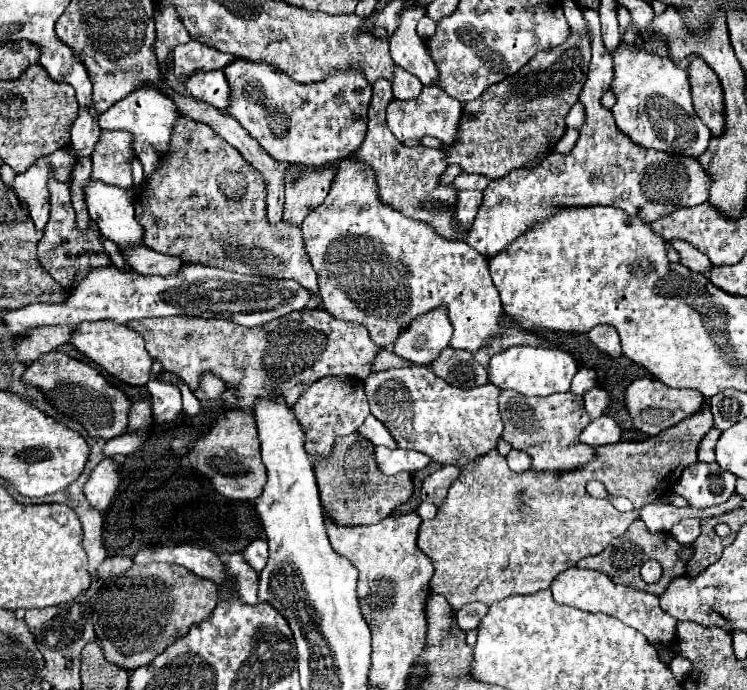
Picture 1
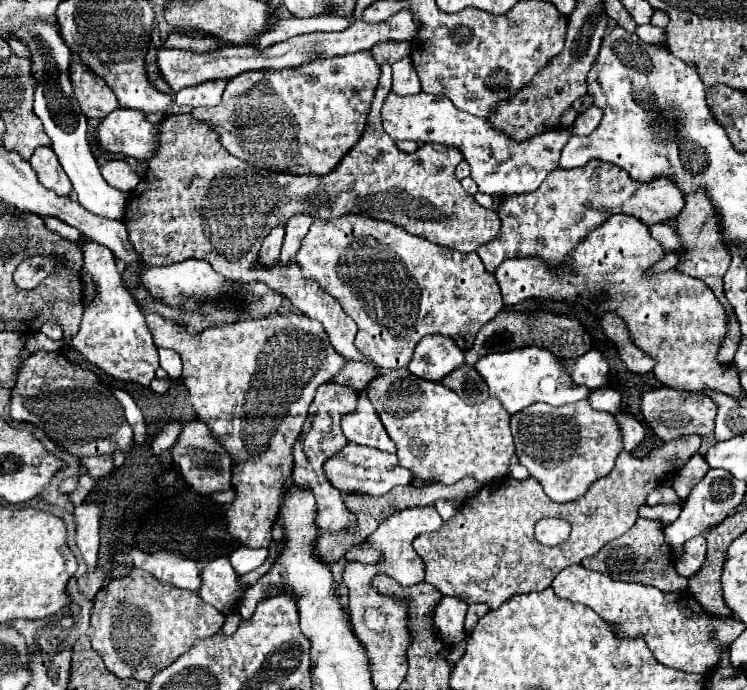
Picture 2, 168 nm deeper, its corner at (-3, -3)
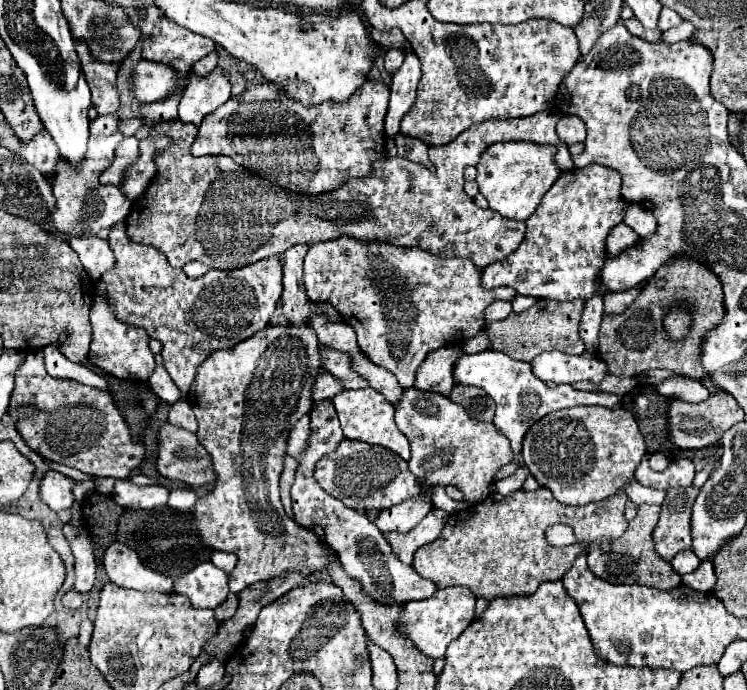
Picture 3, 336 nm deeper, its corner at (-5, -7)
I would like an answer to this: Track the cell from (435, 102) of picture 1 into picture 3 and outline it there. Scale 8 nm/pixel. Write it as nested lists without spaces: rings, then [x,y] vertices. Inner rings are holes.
[[[497,142],[491,144],[477,164],[477,184],[479,192],[487,198],[489,208],[503,214],[505,218],[513,220],[527,220],[537,206],[541,204],[543,196],[555,184],[557,176],[561,174],[553,162],[555,148],[551,146],[537,146],[531,142]]]

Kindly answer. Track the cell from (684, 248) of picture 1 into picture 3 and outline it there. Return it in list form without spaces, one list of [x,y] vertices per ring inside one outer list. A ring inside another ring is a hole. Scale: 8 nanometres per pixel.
[[[631,204],[625,208],[625,218],[623,222],[627,226],[631,226],[639,236],[649,236],[655,232],[657,228],[657,220],[653,216],[651,210],[645,210],[643,206],[639,204]]]

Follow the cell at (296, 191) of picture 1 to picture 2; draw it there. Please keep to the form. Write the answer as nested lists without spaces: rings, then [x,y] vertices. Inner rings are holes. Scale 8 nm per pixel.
[[[295,214],[289,218],[287,222],[287,230],[285,230],[285,240],[283,240],[283,248],[281,248],[281,260],[287,264],[291,260],[295,260],[297,248],[301,246],[301,240],[305,238],[309,226],[311,226],[313,218],[309,214]]]

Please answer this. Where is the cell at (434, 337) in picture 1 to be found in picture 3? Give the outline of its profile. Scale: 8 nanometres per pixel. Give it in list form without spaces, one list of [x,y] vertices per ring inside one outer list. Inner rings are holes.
[[[441,346],[433,350],[425,362],[417,370],[415,388],[423,392],[437,392],[441,396],[449,396],[455,386],[453,380],[453,364],[463,354],[459,346]]]

